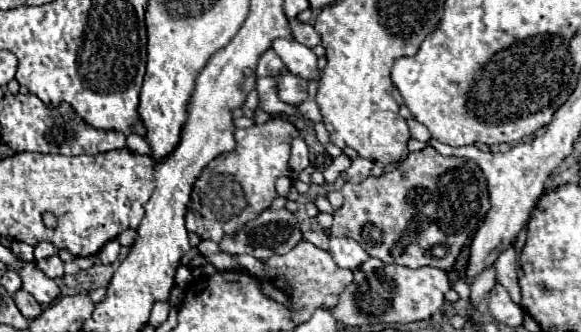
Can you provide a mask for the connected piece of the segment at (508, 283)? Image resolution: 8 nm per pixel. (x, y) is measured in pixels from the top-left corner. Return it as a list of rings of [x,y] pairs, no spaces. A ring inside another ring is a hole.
[[[513,245],[509,249],[505,249],[499,259],[495,261],[495,273],[497,273],[497,283],[501,283],[511,299],[521,305],[521,289],[519,289],[519,281],[517,281],[517,265],[515,265],[515,249]]]

